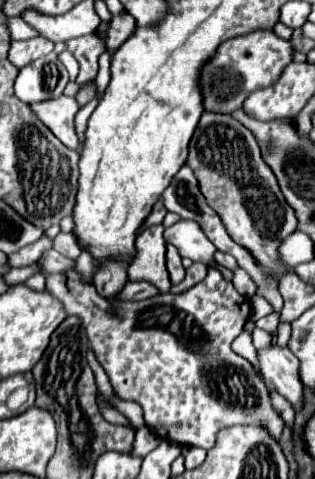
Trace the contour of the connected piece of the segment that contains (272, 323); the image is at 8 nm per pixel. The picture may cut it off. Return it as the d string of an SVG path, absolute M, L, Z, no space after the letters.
M183 166L183 168L175 174L175 178L173 178L173 182L169 184L169 188L165 190L165 194L163 194L163 204L165 204L165 208L167 208L169 212L179 214L183 220L193 220L193 222L197 222L197 224L201 226L201 230L205 232L205 236L215 244L217 250L231 254L231 256L237 260L237 264L249 272L249 276L251 276L251 278L255 280L255 284L257 284L257 294L261 294L263 298L267 298L269 304L271 304L273 310L275 310L273 314L269 314L269 316L257 320L257 328L269 332L271 336L277 334L279 310L283 308L283 298L281 298L277 286L269 286L269 290L261 290L261 282L265 282L265 274L261 274L261 268L257 266L257 262L253 262L253 258L249 258L247 250L245 250L243 246L237 246L237 244L229 238L229 234L225 234L225 226L221 226L221 218L217 218L217 214L213 214L213 210L209 210L209 204L205 202L205 198L201 198L199 192L201 192L201 190L197 190L197 180L193 178L193 170L189 170L189 166Z

